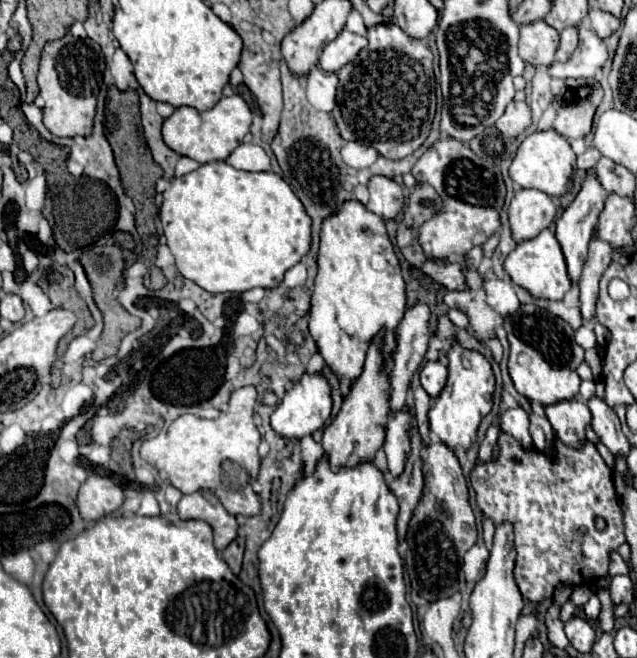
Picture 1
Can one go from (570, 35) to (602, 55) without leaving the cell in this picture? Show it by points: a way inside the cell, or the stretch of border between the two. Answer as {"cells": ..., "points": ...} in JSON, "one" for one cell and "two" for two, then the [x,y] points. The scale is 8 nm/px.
{"cells":"two","points":[[555,61],[564,63],[572,57],[573,51],[576,50],[579,44],[578,26]]}

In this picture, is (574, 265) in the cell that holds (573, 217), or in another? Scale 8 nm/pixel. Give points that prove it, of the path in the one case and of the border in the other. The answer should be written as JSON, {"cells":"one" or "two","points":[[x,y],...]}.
{"cells":"one","points":[[569,252]]}

